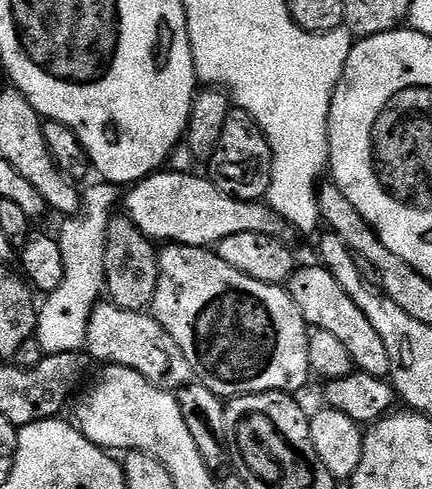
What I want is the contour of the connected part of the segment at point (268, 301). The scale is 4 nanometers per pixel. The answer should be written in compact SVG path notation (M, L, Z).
M169 243L160 248L159 258L161 261L161 276L151 304L151 314L154 319L159 321L159 325L163 325L163 329L167 329L167 333L171 333L171 337L175 337L175 345L179 345L183 349L187 361L191 361L194 372L204 381L207 389L211 389L226 401L235 399L239 395L258 395L268 391L298 393L297 391L304 389L305 382L311 379L308 357L310 328L307 326L304 317L301 316L301 310L297 308L295 301L289 296L288 290L284 286L255 281L255 277L247 277L247 273L239 273L239 269L231 269L231 265L227 265L227 261L219 258L216 250L208 247Z

